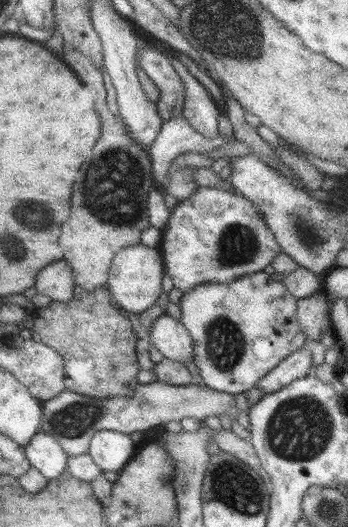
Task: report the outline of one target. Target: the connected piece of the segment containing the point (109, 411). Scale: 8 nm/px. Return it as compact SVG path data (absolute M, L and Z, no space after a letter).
M154 381L137 385L129 396L114 396L107 398L91 398L63 389L53 398L41 402L41 422L38 430L49 434L67 457L85 454L91 437L99 430L110 430L121 434L140 432L147 436L152 434L155 426L164 426L170 420L195 418L202 420L206 416L227 414L231 420L236 420L245 430L249 430L249 419L246 411L237 412L235 395L196 384L173 384Z

